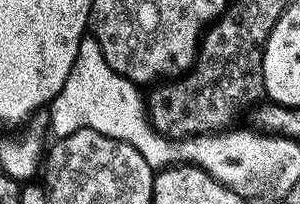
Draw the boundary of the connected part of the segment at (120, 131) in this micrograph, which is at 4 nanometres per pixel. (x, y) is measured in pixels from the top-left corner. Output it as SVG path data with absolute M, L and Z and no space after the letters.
M86 36L79 44L70 76L49 105L49 131L53 131L56 138L65 138L80 130L101 132L137 148L153 170L167 169L173 165L196 166L223 186L232 188L232 182L240 182L240 170L244 170L244 128L230 128L219 134L168 139L153 128L147 117L145 97L142 94L140 96L138 90L135 83L113 72L102 56L100 45L94 38Z

